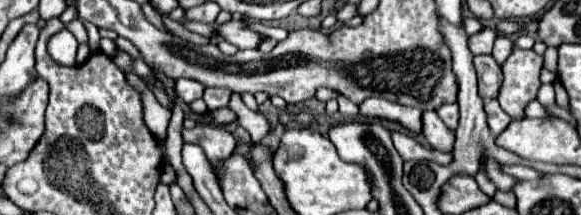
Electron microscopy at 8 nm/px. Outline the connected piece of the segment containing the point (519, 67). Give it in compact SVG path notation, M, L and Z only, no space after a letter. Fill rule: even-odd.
M516 48L500 66L504 80L498 92L498 102L512 118L522 118L522 108L536 98L540 88L542 56L534 50Z

